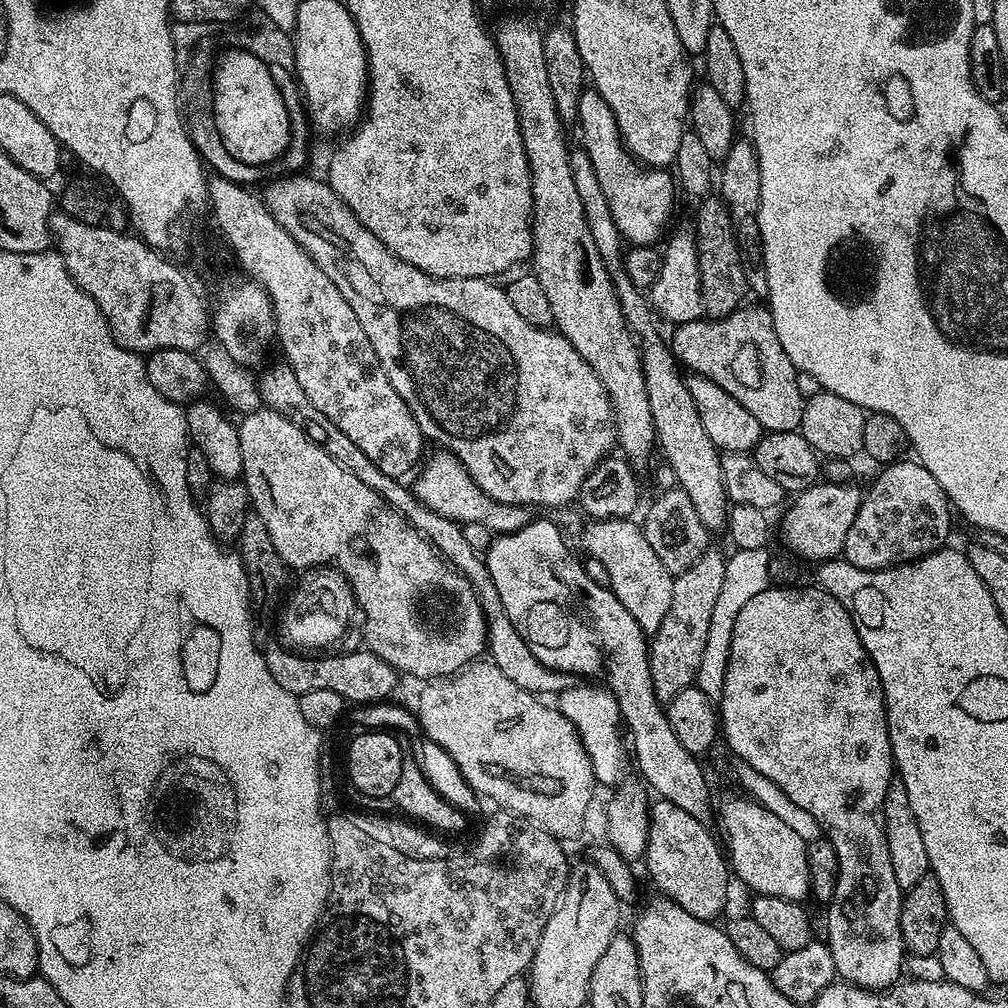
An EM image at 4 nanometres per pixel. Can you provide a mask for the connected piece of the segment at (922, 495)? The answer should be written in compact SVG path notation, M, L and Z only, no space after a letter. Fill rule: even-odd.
M901 458L893 463L885 464L879 469L876 481L863 493L858 514L854 514L854 523L850 526L850 534L846 534L846 546L843 559L849 560L862 570L882 570L893 568L895 564L909 564L911 560L921 560L931 552L936 552L949 543L948 535L952 532L952 516L954 509L948 502L948 495L938 486L934 474L926 470L912 458Z

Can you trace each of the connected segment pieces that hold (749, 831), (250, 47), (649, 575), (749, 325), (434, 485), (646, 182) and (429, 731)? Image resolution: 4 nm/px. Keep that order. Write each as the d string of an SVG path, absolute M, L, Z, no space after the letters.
M744 794L739 795L728 796L720 804L720 828L724 831L722 844L726 849L726 856L730 861L730 868L735 879L737 876L746 887L753 888L751 890L753 893L761 896L786 898L797 902L807 901L812 891L808 869L809 841L798 838L798 834L794 834L794 830L790 830L786 822L781 822L777 816L770 814L770 810L766 810L757 800Z
M263 12L260 18L247 28L246 36L248 36L248 41L243 41L239 45L244 51L244 56L252 56L252 60L256 60L256 64L260 64L260 68L264 68L264 72L268 72L268 80L272 80L272 88L276 88L276 96L280 96L280 105L284 108L284 120L288 123L288 140L284 140L284 148L280 148L280 152L276 152L276 156L268 156L268 160L244 160L242 157L236 156L236 152L232 152L232 148L228 148L228 140L224 140L224 132L220 132L220 116L216 116L216 79L214 78L216 72L220 72L218 61L222 58L221 50L206 50L206 66L203 66L204 76L202 78L204 88L198 89L190 102L183 103L182 115L188 129L188 136L192 139L197 154L215 175L232 180L236 184L260 186L279 177L299 173L303 169L300 167L308 160L310 120L302 102L294 102L288 106L286 100L282 100L282 90L278 86L278 80L272 74L274 58L278 58L278 30L272 25L266 13Z
M595 518L587 521L584 533L580 540L584 543L587 555L593 560L602 562L606 566L606 574L610 574L608 587L634 614L638 626L645 634L651 634L662 626L662 618L666 618L666 610L670 610L670 594L672 593L672 573L662 566L658 559L658 554L654 554L654 549L650 542L646 542L646 534L643 527L635 519L626 520L597 520Z
M745 302L733 312L715 318L701 318L694 322L677 324L671 329L670 347L672 355L685 369L695 375L710 378L710 382L718 382L730 398L738 398L765 430L770 432L794 432L802 422L802 410L806 399L805 393L800 393L798 373L790 358L786 358L786 350L782 350L782 342L778 342L778 334L774 330L772 312L760 302Z
M443 450L437 453L437 456L429 458L428 465L426 465L426 460L423 467L415 473L417 476L416 484L414 483L416 497L426 506L430 506L434 514L442 514L450 520L455 520L461 526L477 524L480 528L489 528L492 534L517 532L533 519L534 512L531 507L522 504L503 504L490 498L476 485L474 478L470 478L470 474L457 456Z
M591 86L585 87L578 98L577 122L580 140L584 143L582 151L590 158L594 174L598 174L598 186L602 186L606 202L610 202L610 214L621 237L632 246L655 245L655 240L659 241L669 231L668 223L676 208L678 184L673 173L643 166L629 155L618 130L616 115L606 106L606 98Z
M480 658L461 668L455 676L437 678L425 683L420 692L418 728L425 737L448 752L457 763L462 778L481 797L492 793L504 800L515 812L524 812L529 822L546 830L561 842L568 842L584 828L588 820L588 803L592 788L597 787L590 758L580 741L578 730L568 721L559 707L550 705L533 692L514 686L491 659Z

